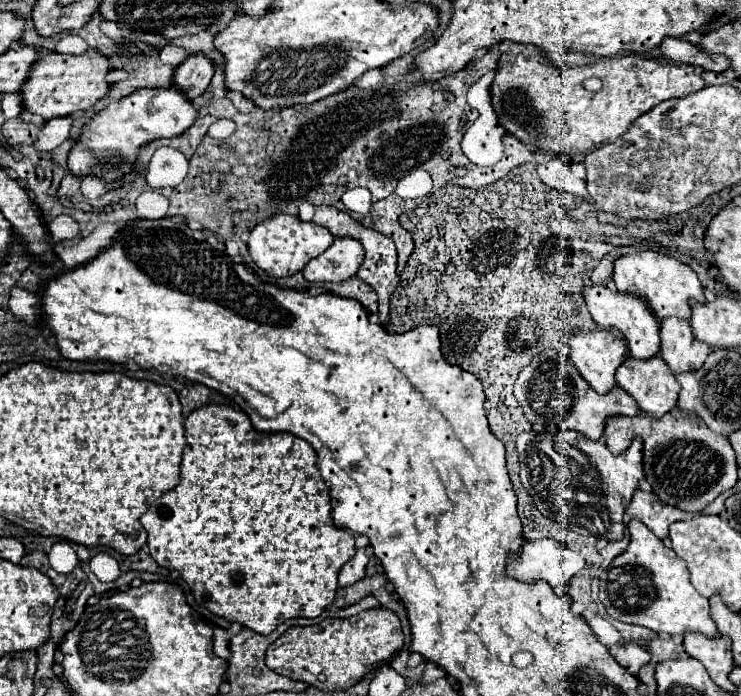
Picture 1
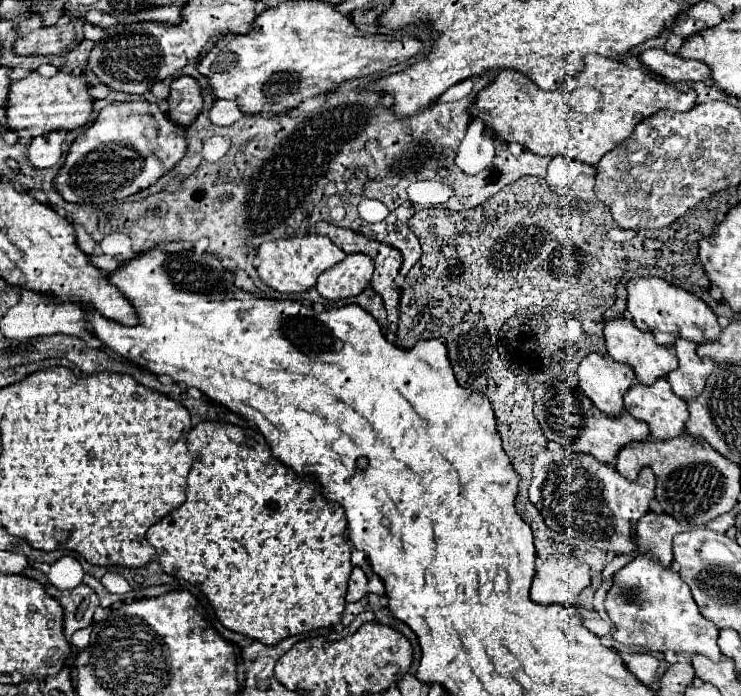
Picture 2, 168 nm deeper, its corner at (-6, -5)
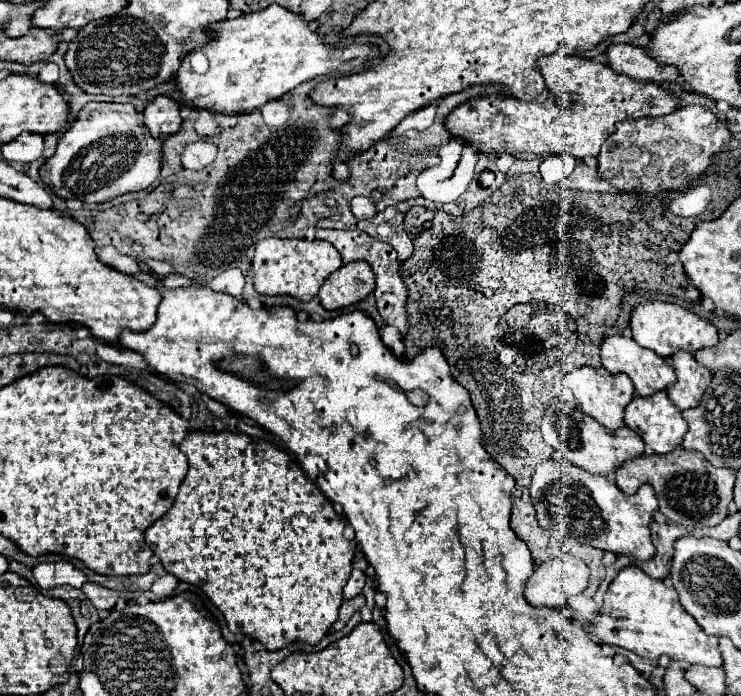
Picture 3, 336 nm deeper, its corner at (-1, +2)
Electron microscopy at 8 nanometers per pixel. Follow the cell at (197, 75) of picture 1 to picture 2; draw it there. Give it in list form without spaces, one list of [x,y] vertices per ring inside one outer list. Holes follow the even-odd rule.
[[[179,77],[171,83],[171,93],[167,97],[167,115],[173,123],[181,127],[189,127],[193,119],[199,115],[203,107],[199,83],[191,77]]]

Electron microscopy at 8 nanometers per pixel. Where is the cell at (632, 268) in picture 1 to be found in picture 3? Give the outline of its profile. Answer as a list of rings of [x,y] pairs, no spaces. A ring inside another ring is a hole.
[[[650,300],[646,304],[636,304],[630,312],[630,326],[632,326],[632,338],[642,346],[654,350],[658,356],[672,356],[678,350],[688,350],[696,352],[700,348],[716,346],[718,344],[718,330],[716,326],[700,318],[694,312],[688,312],[686,308],[670,302],[660,302],[660,300]]]

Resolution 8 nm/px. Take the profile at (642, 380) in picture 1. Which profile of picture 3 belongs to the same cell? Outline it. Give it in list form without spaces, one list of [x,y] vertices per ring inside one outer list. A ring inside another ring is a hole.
[[[656,392],[652,396],[636,396],[624,412],[624,420],[626,426],[630,426],[632,430],[636,430],[644,442],[646,442],[646,450],[648,452],[656,452],[656,454],[666,454],[672,448],[682,444],[682,436],[688,430],[686,420],[682,418],[682,412],[678,412],[678,408],[672,404],[672,400],[668,398],[666,392]]]

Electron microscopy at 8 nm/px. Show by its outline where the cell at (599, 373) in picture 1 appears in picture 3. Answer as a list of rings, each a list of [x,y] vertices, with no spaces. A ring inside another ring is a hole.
[[[580,366],[566,376],[566,384],[574,392],[576,404],[578,408],[582,408],[582,412],[604,424],[608,430],[616,430],[624,426],[624,408],[634,398],[634,384],[632,380],[628,380],[626,374],[610,374],[606,372],[606,368]]]

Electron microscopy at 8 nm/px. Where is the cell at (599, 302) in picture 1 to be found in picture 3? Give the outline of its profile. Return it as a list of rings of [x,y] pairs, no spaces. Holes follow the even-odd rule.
[[[622,334],[604,338],[604,342],[600,346],[600,356],[602,356],[602,366],[608,372],[612,372],[612,374],[624,372],[624,374],[630,376],[630,380],[634,382],[634,388],[636,388],[638,396],[652,396],[654,392],[666,390],[668,384],[674,384],[674,380],[676,380],[676,372],[666,362],[666,358],[656,356],[656,352],[652,352],[648,348],[640,348],[640,344],[636,344],[634,338],[626,338]]]

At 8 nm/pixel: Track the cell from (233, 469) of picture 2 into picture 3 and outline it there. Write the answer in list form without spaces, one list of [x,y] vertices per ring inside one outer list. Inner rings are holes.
[[[194,430],[194,432],[188,432],[188,436],[184,436],[184,440],[180,442],[180,450],[188,456],[188,474],[180,484],[180,492],[178,492],[172,508],[144,532],[146,544],[160,558],[166,572],[174,574],[180,582],[190,582],[190,584],[204,590],[204,594],[224,614],[226,624],[232,632],[248,634],[248,636],[256,638],[258,642],[262,642],[264,648],[268,648],[268,650],[284,648],[288,642],[294,642],[294,640],[318,644],[338,618],[338,610],[340,610],[340,604],[344,600],[342,588],[350,576],[352,558],[354,558],[354,546],[350,540],[344,538],[344,526],[346,524],[338,518],[334,506],[322,496],[322,492],[316,488],[316,484],[308,482],[308,478],[304,476],[300,466],[286,452],[274,448],[266,440],[258,440],[258,438],[252,438],[248,434],[226,432],[226,430],[224,432]]]

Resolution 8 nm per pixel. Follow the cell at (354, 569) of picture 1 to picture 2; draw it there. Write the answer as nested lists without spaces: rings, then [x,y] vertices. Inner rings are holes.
[[[355,567],[355,569],[353,569],[353,575],[351,575],[351,579],[349,579],[347,601],[349,601],[349,603],[355,603],[355,601],[359,601],[359,599],[365,597],[365,595],[367,595],[367,577],[365,577],[365,573],[363,573],[359,567]]]

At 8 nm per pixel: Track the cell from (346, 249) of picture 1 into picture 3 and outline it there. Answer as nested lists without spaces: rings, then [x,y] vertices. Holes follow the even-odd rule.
[[[358,260],[348,262],[322,284],[318,298],[326,310],[338,310],[358,300],[364,300],[374,290],[374,272],[370,264]]]

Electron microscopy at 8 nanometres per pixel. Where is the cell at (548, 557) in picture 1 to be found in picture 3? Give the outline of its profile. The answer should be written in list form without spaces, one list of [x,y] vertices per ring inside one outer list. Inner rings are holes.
[[[570,554],[564,556],[556,556],[548,562],[542,562],[534,568],[534,574],[526,580],[526,590],[524,596],[532,606],[552,606],[552,608],[560,608],[564,606],[574,594],[580,594],[588,584],[588,568],[586,564]]]

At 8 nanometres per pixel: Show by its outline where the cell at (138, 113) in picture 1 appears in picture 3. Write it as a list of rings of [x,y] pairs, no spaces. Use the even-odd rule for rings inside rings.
[[[90,102],[86,104],[76,122],[62,134],[56,154],[48,158],[48,162],[40,168],[42,182],[64,200],[80,200],[80,202],[106,202],[126,192],[146,190],[160,174],[162,168],[162,138],[152,138],[142,112],[136,112],[132,104],[118,102]]]

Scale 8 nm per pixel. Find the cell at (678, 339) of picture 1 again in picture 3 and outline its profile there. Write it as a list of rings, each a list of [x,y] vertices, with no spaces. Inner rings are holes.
[[[682,350],[672,356],[672,366],[676,370],[678,380],[668,386],[668,396],[670,400],[680,408],[694,408],[700,404],[700,396],[704,394],[704,388],[708,386],[708,380],[712,380],[712,374],[708,368],[700,366],[696,358]]]

